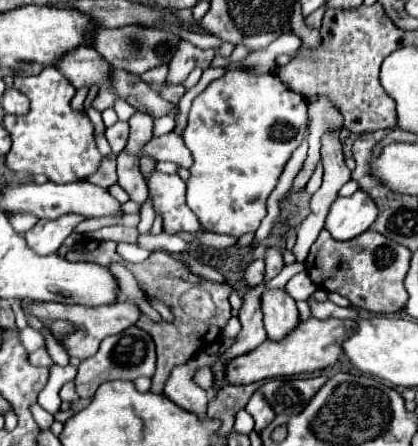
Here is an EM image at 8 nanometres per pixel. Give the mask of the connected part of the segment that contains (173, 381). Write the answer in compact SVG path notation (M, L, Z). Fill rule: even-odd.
M235 338L227 339L222 342L218 355L206 355L204 351L196 353L196 357L192 357L192 361L180 365L178 369L172 371L170 379L166 381L166 387L164 387L164 393L170 401L174 401L176 405L180 405L182 409L198 415L198 417L206 417L206 403L208 403L208 393L204 389L200 389L194 381L192 381L192 375L198 367L204 367L204 365L212 365L216 359L220 358L220 355L231 347L235 342Z

